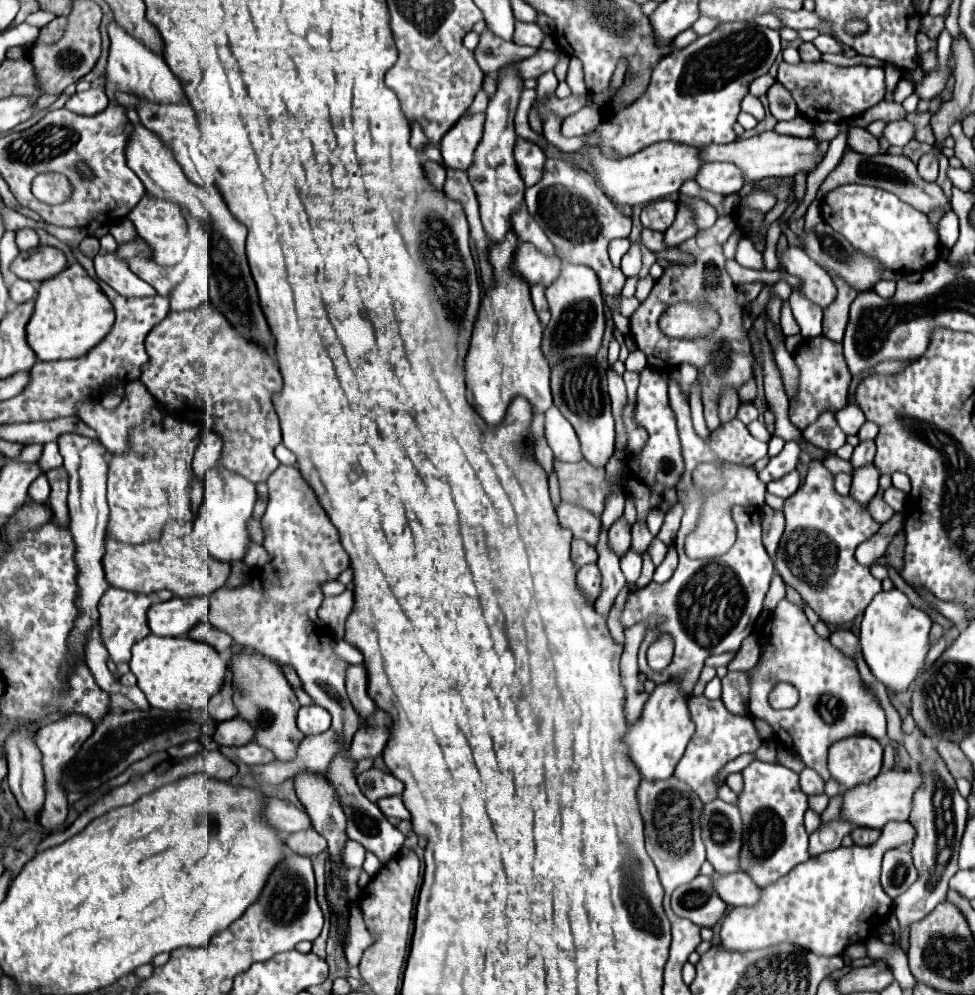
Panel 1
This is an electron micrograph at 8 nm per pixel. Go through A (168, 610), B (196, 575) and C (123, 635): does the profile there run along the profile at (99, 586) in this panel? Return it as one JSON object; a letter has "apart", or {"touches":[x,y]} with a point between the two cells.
{"A":"apart","B":{"touches":[101,561]},"C":{"touches":[97,603]}}

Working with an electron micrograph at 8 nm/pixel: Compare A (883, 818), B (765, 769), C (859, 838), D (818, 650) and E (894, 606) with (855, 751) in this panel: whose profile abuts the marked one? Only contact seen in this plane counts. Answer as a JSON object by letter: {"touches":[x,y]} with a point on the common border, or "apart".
{"A":{"touches":[863,783]},"B":"apart","C":"apart","D":{"touches":[842,739]},"E":"apart"}

